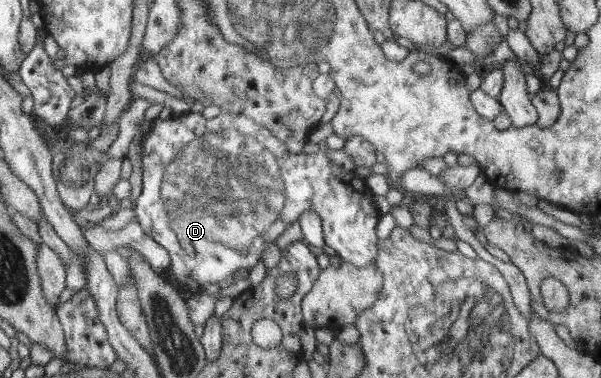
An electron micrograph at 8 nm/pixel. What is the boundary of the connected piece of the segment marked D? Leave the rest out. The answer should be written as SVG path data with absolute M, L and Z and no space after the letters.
M221 111L219 115L211 119L206 119L201 112L171 115L167 119L158 117L151 121L148 134L142 138L141 149L142 192L134 201L136 203L134 210L138 224L142 227L145 235L151 237L153 241L169 252L171 264L166 269L167 279L173 286L188 289L192 293L200 292L207 284L218 284L220 281L228 280L233 276L233 270L252 269L259 261L262 261L266 245L276 242L276 239L283 234L285 229L295 220L299 220L299 216L309 208L313 208L319 214L324 229L325 245L334 249L337 257L359 268L366 267L376 261L378 256L377 223L379 223L381 215L373 201L374 193L368 188L361 171L349 172L339 168L327 158L325 153L321 153L317 143L313 144L308 141L301 153L293 154L281 139L277 135L273 135L264 125L258 124L245 115Z

